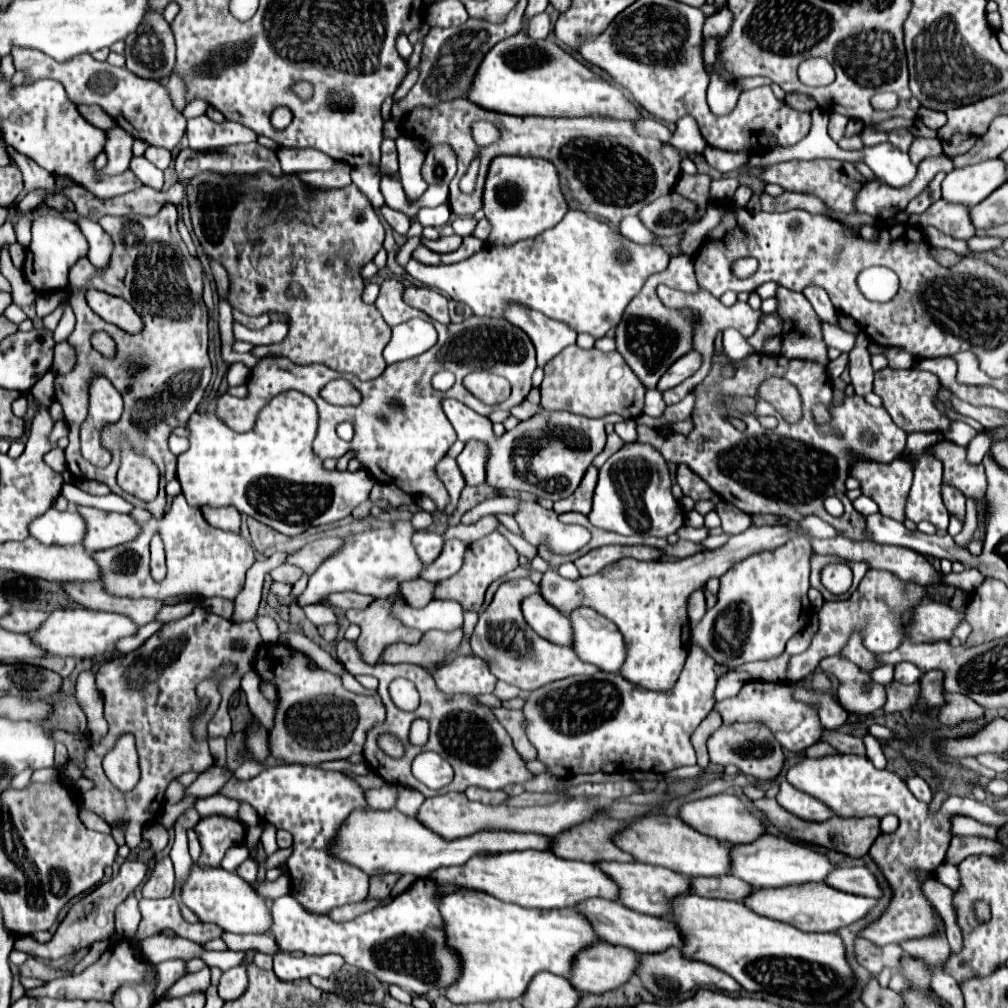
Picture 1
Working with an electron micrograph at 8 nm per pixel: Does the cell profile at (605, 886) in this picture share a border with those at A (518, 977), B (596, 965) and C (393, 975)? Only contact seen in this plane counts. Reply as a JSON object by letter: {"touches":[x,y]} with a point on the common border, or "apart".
{"A":{"touches":[518,904]},"B":"apart","C":{"touches":[432,880]}}

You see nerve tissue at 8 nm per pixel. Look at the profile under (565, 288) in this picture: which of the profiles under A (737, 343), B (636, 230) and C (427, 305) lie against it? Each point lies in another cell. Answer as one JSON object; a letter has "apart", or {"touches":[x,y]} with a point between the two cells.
{"A":"apart","B":{"touches":[632,240]},"C":{"touches":[435,289]}}

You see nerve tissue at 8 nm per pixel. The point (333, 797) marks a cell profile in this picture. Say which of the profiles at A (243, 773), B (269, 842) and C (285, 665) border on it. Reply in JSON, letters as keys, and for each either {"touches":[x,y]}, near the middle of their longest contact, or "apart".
{"A":{"touches":[255,775]},"B":{"touches":[270,822]},"C":{"touches":[310,765]}}

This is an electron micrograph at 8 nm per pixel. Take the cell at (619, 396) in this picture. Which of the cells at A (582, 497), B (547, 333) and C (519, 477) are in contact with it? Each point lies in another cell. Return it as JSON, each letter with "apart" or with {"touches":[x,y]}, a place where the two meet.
{"A":"apart","B":{"touches":[557,354]},"C":{"touches":[563,410]}}

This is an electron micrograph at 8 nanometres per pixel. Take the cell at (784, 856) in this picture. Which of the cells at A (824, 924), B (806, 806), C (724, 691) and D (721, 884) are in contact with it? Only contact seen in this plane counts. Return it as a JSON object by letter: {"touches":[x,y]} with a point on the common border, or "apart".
{"A":{"touches":[789,884]},"B":"apart","C":"apart","D":{"touches":[743,880]}}

